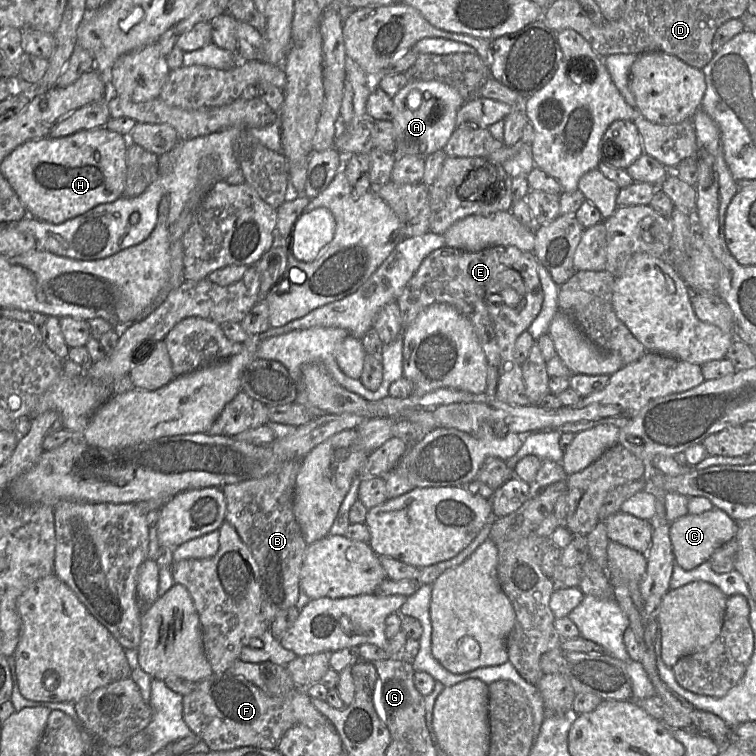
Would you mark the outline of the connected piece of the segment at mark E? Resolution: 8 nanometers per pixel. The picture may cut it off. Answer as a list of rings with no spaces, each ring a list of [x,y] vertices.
[[[444,246],[430,253],[406,284],[397,299],[403,326],[413,323],[419,314],[435,303],[456,308],[474,326],[487,360],[487,387],[489,399],[515,406],[531,405],[526,395],[520,364],[514,357],[514,346],[520,334],[528,329],[541,311],[544,294],[538,275],[538,261],[531,251],[514,246],[493,246],[478,252],[469,252]]]

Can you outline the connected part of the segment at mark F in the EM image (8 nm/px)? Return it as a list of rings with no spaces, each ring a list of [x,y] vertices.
[[[229,671],[212,673],[196,684],[196,688],[183,696],[183,718],[186,725],[209,747],[210,751],[228,751],[241,747],[276,749],[284,734],[294,726],[309,728],[327,725],[330,722],[311,703],[305,689],[291,691],[284,697],[272,697],[242,676],[232,675]]]

